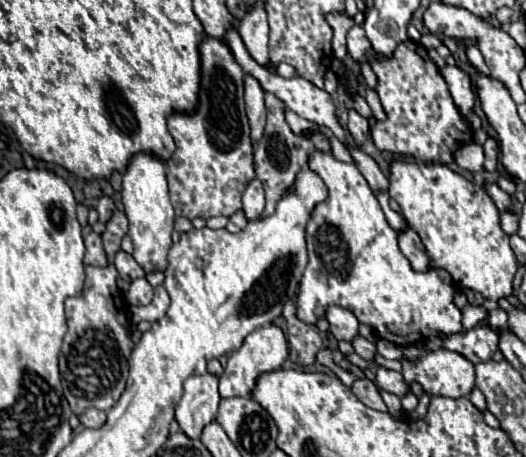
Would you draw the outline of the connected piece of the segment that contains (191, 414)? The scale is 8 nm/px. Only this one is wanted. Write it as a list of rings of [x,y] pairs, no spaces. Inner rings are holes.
[[[205,373],[185,381],[185,393],[175,407],[175,421],[189,439],[199,439],[203,429],[215,419],[219,407],[219,377]]]

